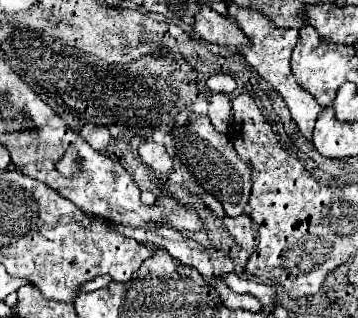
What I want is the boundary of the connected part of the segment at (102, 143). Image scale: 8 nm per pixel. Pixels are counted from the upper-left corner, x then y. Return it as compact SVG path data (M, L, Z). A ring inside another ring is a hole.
M89 123L89 125L85 125L81 131L79 131L79 135L91 145L91 147L95 147L97 151L101 151L101 153L107 153L107 147L109 147L109 143L111 143L111 133L109 133L109 129L105 127L105 125L93 125L93 123Z

